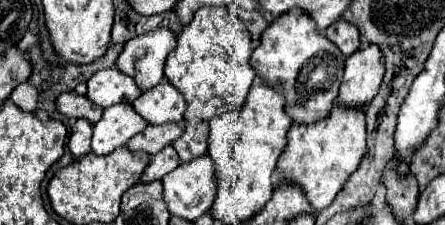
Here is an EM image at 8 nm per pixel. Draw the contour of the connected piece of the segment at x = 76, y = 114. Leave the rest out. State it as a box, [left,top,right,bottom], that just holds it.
[57,92,103,124]

